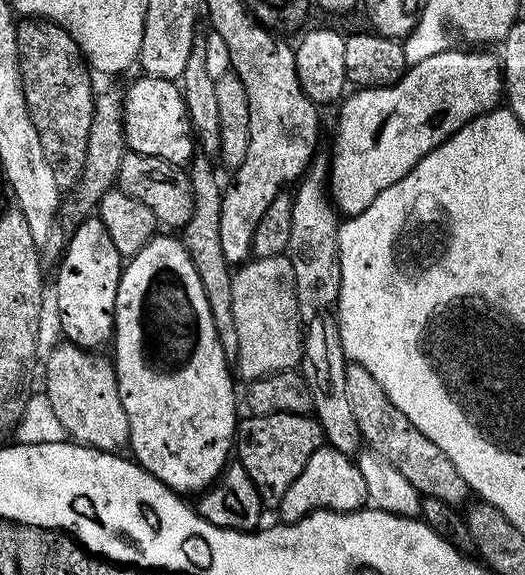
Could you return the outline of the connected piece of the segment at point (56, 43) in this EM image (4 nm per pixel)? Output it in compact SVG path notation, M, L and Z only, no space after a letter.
M25 17L16 28L16 47L20 57L20 87L30 120L42 142L46 164L54 172L54 184L67 192L79 180L86 160L86 136L90 136L90 116L96 103L89 71L82 65L80 49L71 34L57 22Z

